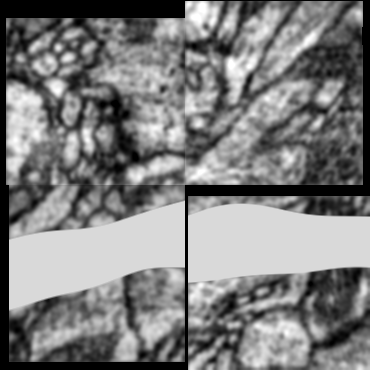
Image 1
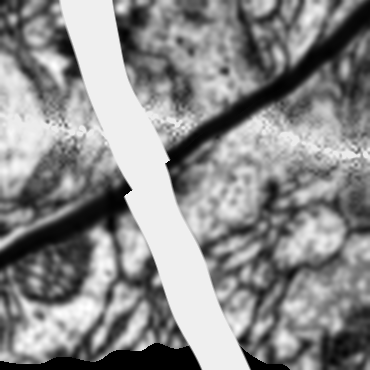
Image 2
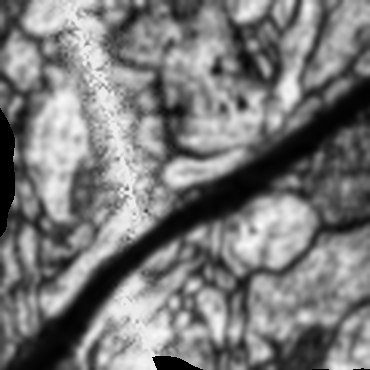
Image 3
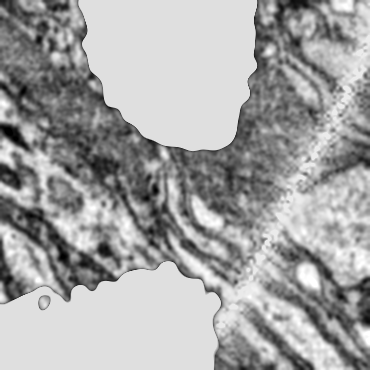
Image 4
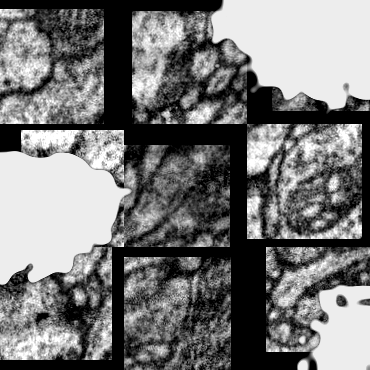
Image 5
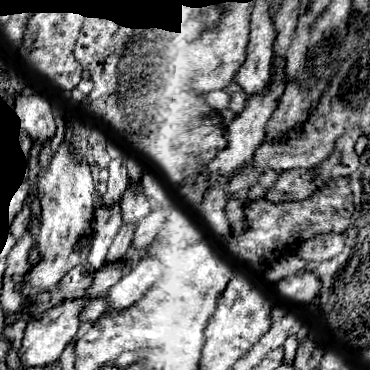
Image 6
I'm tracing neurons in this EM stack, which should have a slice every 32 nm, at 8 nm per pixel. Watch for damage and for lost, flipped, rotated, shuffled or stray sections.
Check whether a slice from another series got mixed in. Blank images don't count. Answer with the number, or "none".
4

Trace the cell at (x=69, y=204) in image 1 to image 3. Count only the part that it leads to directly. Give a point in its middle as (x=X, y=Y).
(x=59, y=296)

